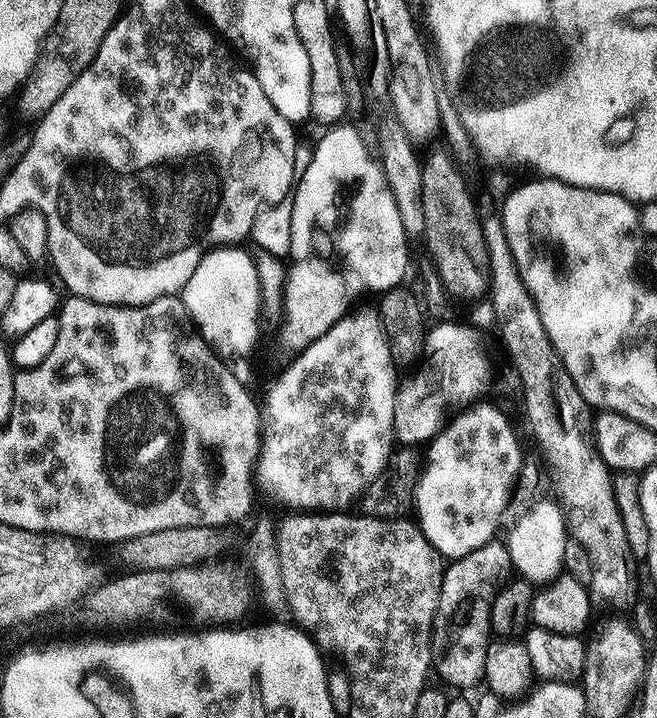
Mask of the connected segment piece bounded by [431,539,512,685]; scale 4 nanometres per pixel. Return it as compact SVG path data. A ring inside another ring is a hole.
M499 539L492 540L486 546L478 546L478 550L470 550L470 554L451 561L445 567L436 614L432 618L431 640L434 672L445 680L443 681L445 685L464 684L468 680L467 670L456 668L456 624L460 628L475 626L479 614L481 617L482 611L487 612L492 608L492 599L511 568L512 559L508 553L507 543Z

